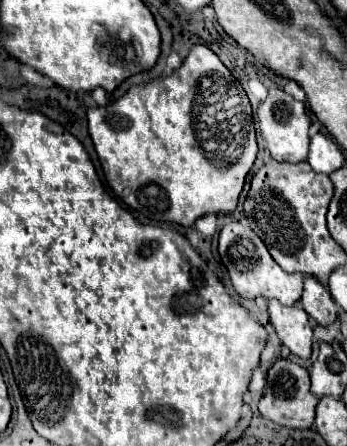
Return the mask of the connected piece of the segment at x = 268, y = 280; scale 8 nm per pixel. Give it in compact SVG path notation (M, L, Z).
M239 222L225 224L219 234L219 254L221 254L221 262L225 264L231 276L231 284L241 298L253 300L257 296L263 296L263 298L275 298L283 306L299 304L301 292L303 292L303 276L283 272L279 264L271 258L263 240L259 240L251 228Z

